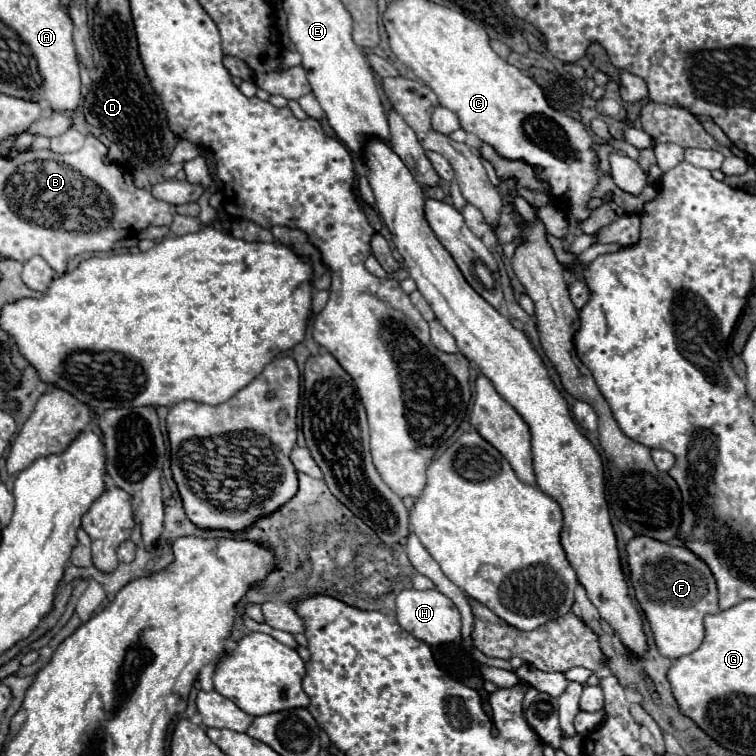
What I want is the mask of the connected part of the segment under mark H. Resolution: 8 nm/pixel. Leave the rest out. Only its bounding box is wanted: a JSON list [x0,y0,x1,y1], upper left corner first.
[396,589,460,645]

